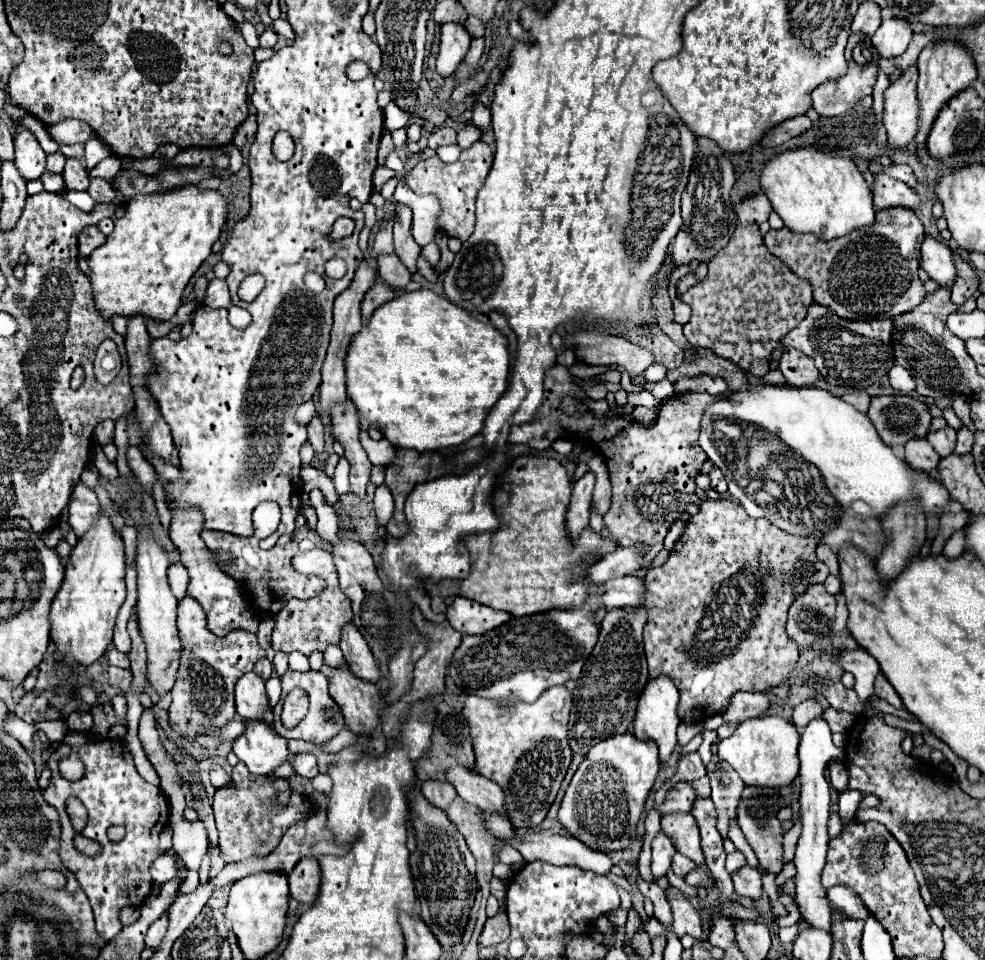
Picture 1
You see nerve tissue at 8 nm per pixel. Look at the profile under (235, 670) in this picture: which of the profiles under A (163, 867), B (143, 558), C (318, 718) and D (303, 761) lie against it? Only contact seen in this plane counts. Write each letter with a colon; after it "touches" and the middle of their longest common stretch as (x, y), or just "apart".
A: apart
B: touches (181, 647)
C: apart
D: apart

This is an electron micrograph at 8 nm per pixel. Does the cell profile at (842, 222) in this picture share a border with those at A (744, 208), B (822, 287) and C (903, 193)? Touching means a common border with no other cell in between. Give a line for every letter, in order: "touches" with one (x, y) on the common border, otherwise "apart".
A: touches (767, 198)
B: touches (832, 238)
C: touches (872, 200)

